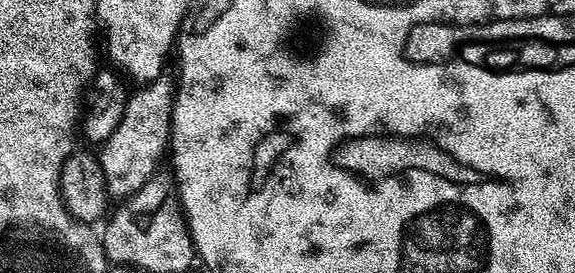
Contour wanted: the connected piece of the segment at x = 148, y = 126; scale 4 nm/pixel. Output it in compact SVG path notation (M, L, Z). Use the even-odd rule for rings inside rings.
M172 79L153 80L150 84L138 87L138 92L128 97L123 110L123 118L119 118L119 126L115 126L115 134L100 145L99 159L103 166L103 174L107 178L110 197L128 198L138 192L158 175L157 163L166 155L171 130L171 110L175 84Z

